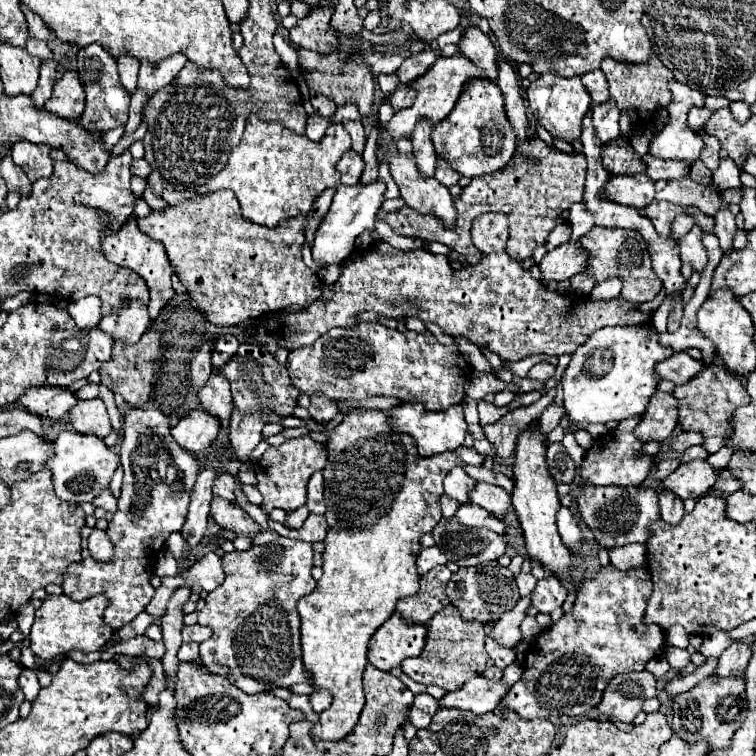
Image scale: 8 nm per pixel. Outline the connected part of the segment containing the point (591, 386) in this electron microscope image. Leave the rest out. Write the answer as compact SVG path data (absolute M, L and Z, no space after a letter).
M640 325L604 327L596 331L596 335L590 335L588 341L576 349L560 379L564 385L564 407L570 423L610 423L640 417L658 385L654 365L668 355L672 355L672 351L660 347L658 335L648 333L646 327Z

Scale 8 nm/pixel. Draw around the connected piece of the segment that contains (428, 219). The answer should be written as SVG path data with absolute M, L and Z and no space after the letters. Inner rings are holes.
M530 135L528 143L516 149L512 163L508 163L508 167L492 175L480 175L472 179L472 183L464 187L462 195L456 197L458 221L454 231L446 231L446 227L438 219L432 219L432 215L416 215L416 211L412 211L410 207L402 207L398 213L390 215L378 211L378 217L388 221L392 229L400 235L418 237L426 241L440 241L458 251L460 255L464 255L470 265L476 265L482 259L482 251L478 251L472 243L470 235L472 221L482 213L504 213L508 217L508 229L510 229L508 255L516 261L522 261L528 259L538 245L546 243L546 237L554 225L568 221L570 205L582 199L584 179L586 179L586 161L582 153L566 155L558 149L548 147L538 135Z

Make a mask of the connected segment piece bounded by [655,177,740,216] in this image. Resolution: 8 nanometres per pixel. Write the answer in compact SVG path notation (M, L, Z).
M690 177L668 181L668 185L656 193L655 199L670 201L680 207L698 207L702 213L708 213L708 215L716 215L724 207L735 216L740 213L738 204L724 203L720 199L720 193L714 185L700 185Z

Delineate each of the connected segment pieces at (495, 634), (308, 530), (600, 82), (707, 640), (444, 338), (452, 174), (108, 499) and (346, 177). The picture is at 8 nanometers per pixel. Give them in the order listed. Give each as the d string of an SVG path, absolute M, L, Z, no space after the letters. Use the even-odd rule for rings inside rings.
M522 597L512 611L504 613L504 617L492 625L492 633L490 635L492 635L492 639L498 645L514 647L516 643L522 641L522 637L520 637L520 623L522 623L524 613L526 613L528 607L530 607L530 597Z
M310 513L310 517L304 521L304 525L298 530L288 529L270 517L268 517L268 524L273 531L281 536L308 541L308 543L322 541L326 537L326 519L322 515L314 515L314 513Z
M598 69L598 71L592 71L588 75L582 75L582 83L584 87L588 89L594 105L600 105L604 101L608 101L608 83L604 79L604 73Z
M718 631L718 633L712 633L712 635L706 635L704 637L704 643L702 647L698 649L704 657L720 657L724 649L728 649L730 645L734 643L734 639L730 637L728 631Z
M426 323L426 328L436 337L436 339L447 346L455 345L454 338L450 335L444 334L444 332L433 323Z
M438 161L434 177L446 187L452 187L452 185L456 185L460 181L460 175L456 175L456 171L452 171L450 167L444 167L444 163L440 163L440 161Z
M106 487L106 489L92 501L92 505L94 505L94 507L102 507L102 509L114 513L114 511L116 511L116 497L112 495L110 487Z
M346 151L344 157L338 161L336 165L338 173L340 173L340 181L344 185L356 185L360 181L360 175L364 171L364 161L362 161L362 155L356 153L356 151Z

